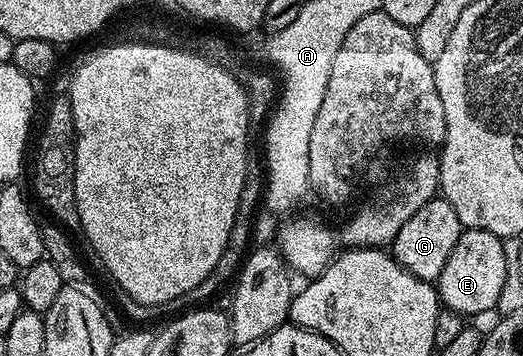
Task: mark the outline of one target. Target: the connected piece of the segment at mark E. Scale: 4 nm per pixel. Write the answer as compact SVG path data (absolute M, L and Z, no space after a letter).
M465 229L461 238L455 243L455 251L451 251L451 259L447 259L447 267L438 275L435 288L440 304L446 309L462 315L469 313L485 313L496 310L499 291L503 291L503 279L507 275L507 259L503 251L502 238L491 235L482 229Z

